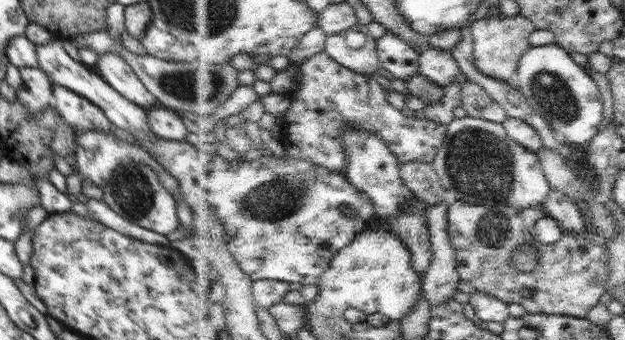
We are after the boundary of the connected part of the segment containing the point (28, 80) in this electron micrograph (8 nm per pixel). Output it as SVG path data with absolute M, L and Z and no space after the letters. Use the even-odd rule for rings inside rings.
M20 67L20 83L16 89L16 97L28 115L38 115L38 111L46 111L52 103L52 85L50 78L39 67Z

